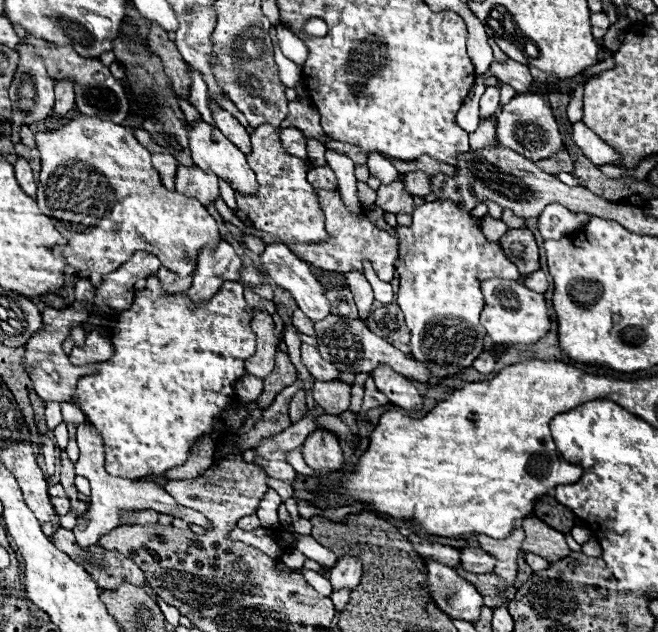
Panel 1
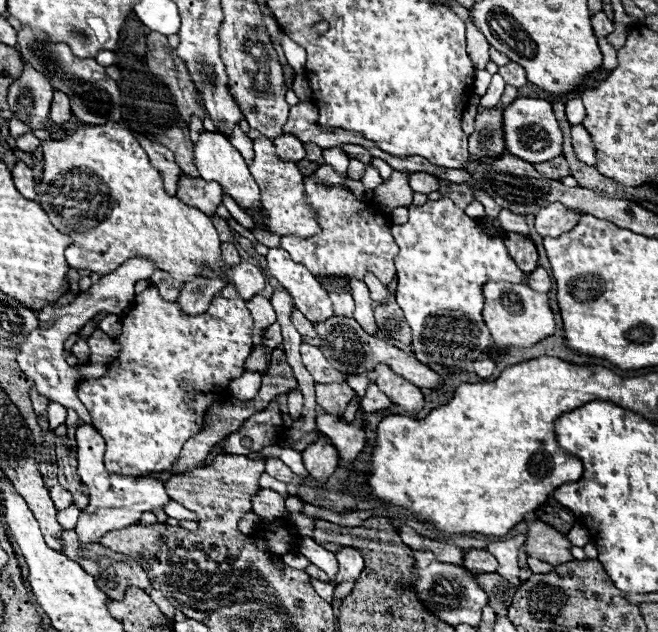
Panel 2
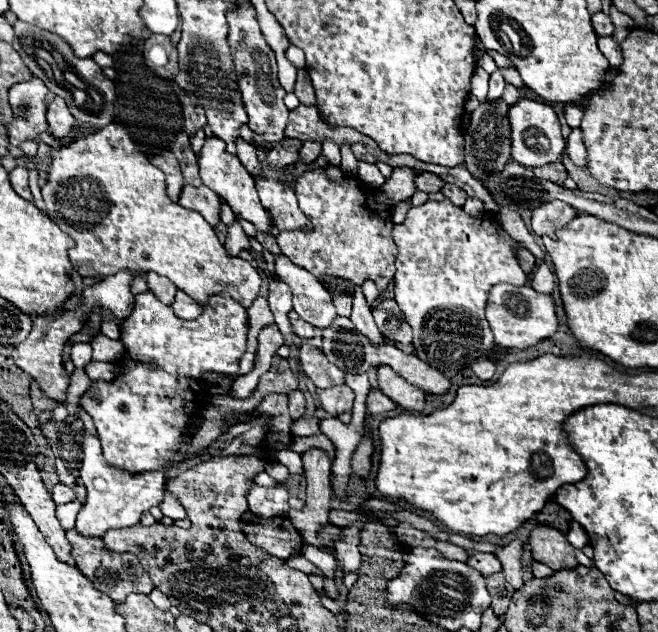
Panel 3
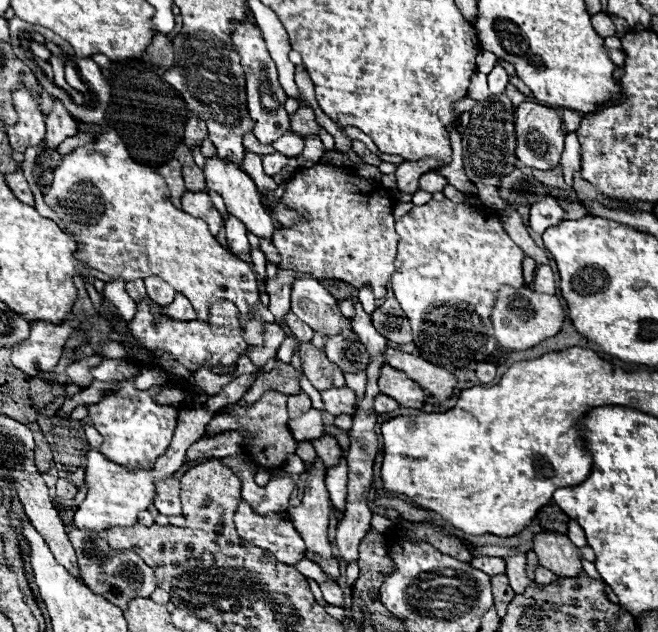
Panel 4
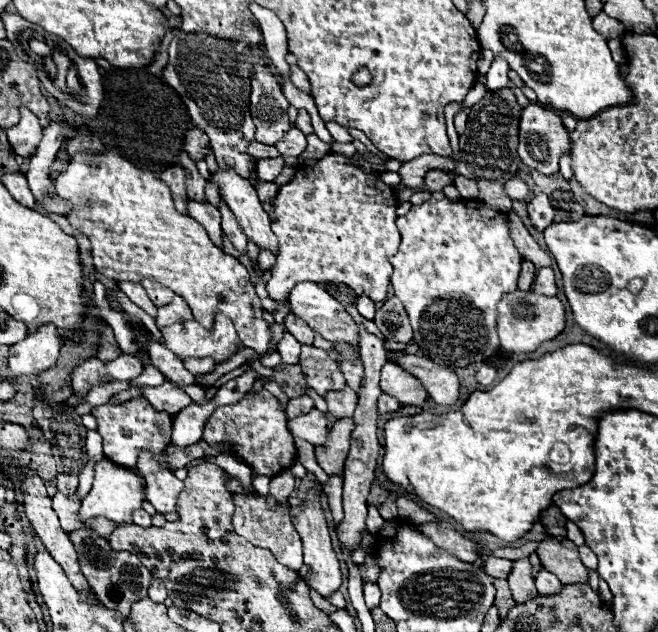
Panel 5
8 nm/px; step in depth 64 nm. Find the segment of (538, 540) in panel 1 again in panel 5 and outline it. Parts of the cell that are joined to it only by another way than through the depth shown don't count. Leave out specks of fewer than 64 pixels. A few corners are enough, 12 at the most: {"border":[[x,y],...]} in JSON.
{"border":[[570,540],[538,544],[542,566],[562,584],[586,584],[588,568]]}

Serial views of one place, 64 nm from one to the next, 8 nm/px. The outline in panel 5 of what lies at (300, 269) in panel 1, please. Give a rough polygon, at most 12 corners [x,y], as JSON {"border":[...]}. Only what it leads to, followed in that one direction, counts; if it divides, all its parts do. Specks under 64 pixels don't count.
{"border":[[298,282],[288,306],[316,334],[358,348],[358,324],[316,282]]}

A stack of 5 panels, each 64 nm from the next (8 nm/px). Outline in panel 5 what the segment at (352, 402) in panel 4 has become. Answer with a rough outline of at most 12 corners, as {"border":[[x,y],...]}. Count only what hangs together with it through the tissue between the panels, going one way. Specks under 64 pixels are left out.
{"border":[[352,388],[326,394],[328,412],[352,418],[358,394]]}

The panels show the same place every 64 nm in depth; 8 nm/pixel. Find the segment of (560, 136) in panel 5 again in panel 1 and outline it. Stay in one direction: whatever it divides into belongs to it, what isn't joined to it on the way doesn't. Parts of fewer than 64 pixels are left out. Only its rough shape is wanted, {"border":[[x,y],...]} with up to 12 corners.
{"border":[[518,94],[498,114],[498,142],[534,162],[562,148],[546,100]]}

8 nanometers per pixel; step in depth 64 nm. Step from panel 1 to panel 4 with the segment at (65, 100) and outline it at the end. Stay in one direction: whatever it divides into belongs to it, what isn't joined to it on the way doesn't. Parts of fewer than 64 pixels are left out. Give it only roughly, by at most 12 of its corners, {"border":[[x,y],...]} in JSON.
{"border":[[56,100],[46,116],[42,150],[52,152],[76,136],[76,120]]}

